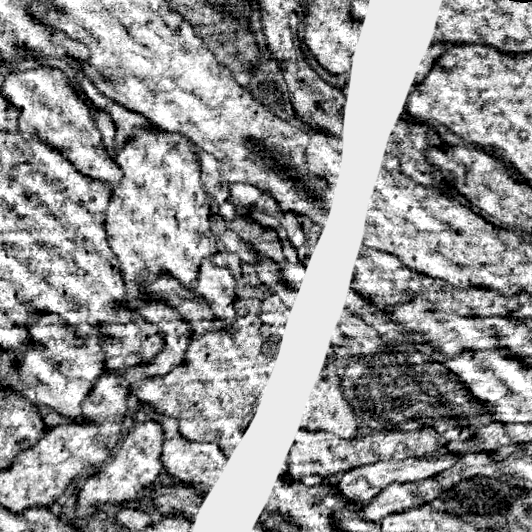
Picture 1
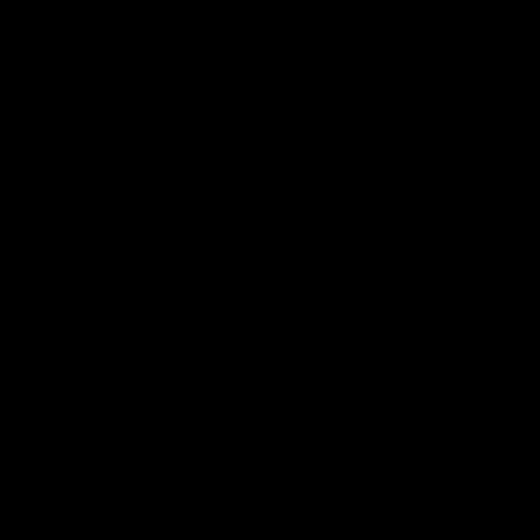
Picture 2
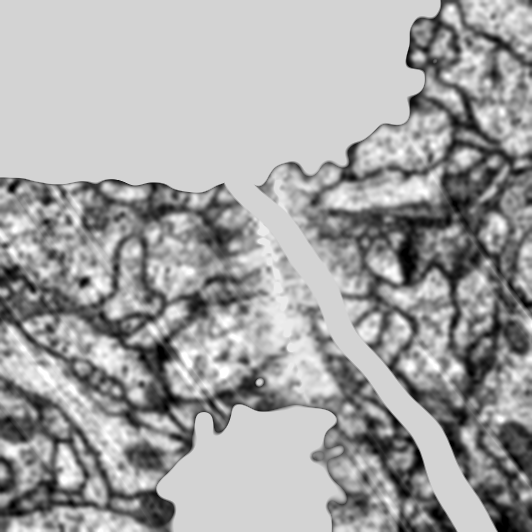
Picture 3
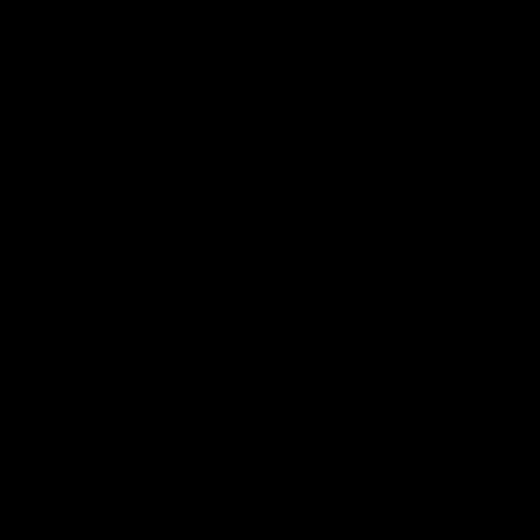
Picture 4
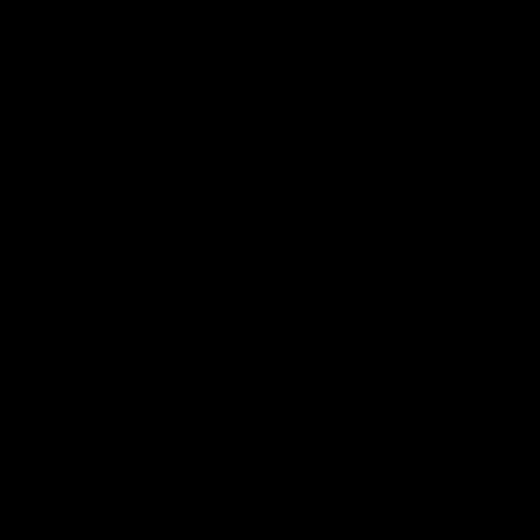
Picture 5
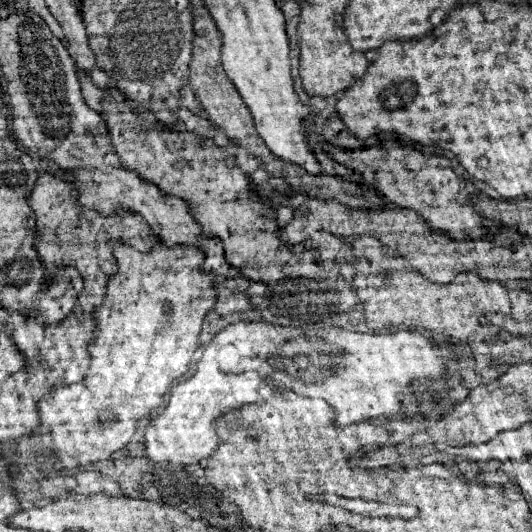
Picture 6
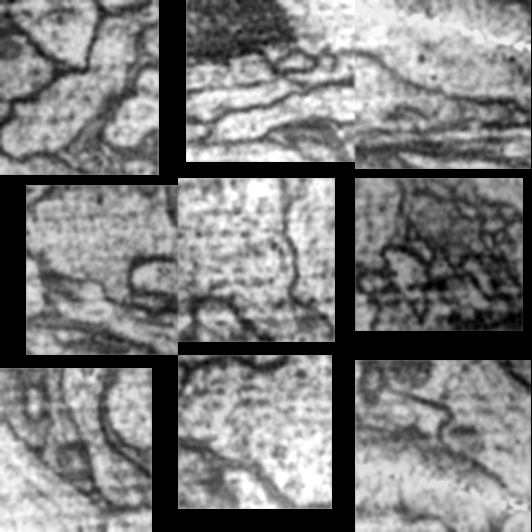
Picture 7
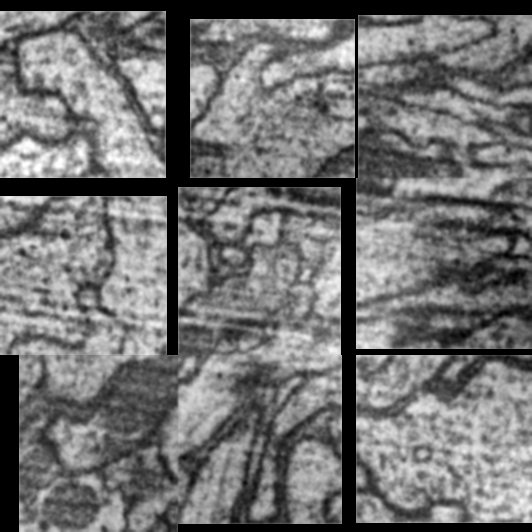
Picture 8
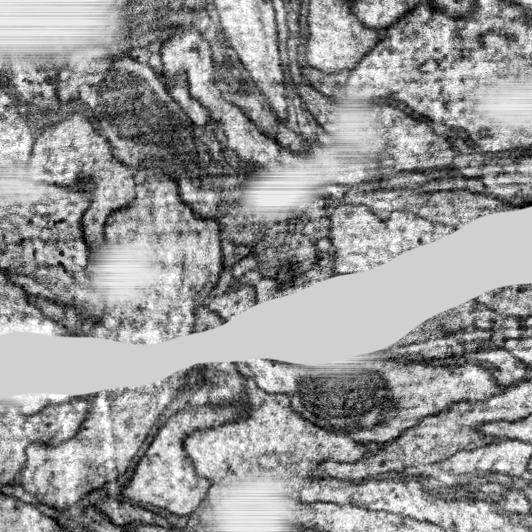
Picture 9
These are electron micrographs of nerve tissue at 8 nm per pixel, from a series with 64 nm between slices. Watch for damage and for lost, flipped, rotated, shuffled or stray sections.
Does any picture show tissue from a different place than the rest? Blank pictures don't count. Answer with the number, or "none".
3

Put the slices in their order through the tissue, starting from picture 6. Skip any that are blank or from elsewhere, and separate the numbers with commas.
6, 9, 8, 7, 1

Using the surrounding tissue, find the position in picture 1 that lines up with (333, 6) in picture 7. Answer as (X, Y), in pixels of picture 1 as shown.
(511, 381)

